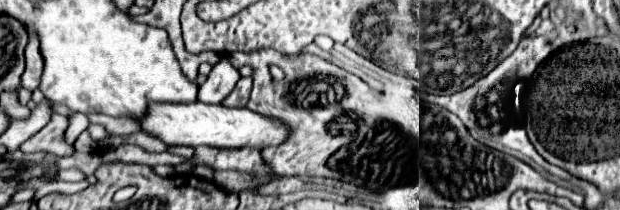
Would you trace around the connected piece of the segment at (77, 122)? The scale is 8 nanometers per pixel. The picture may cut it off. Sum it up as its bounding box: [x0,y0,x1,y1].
[66,113,88,147]

